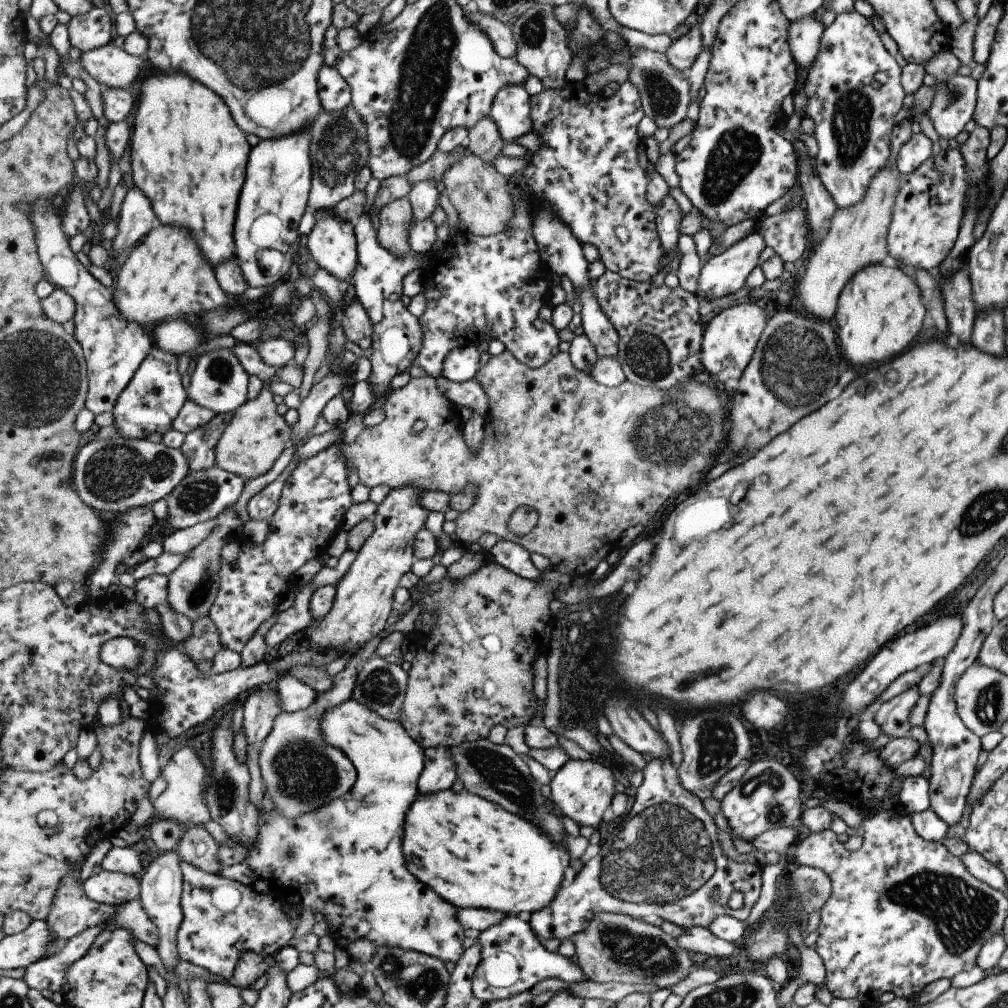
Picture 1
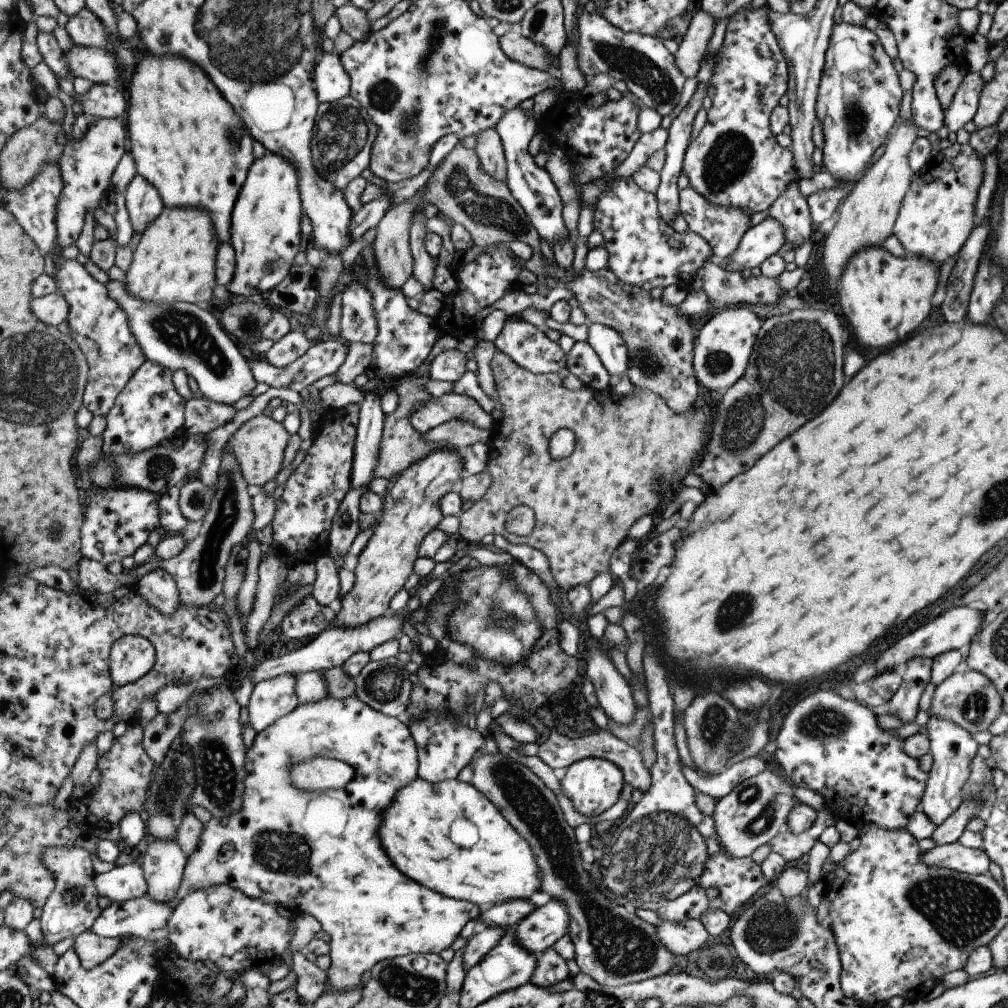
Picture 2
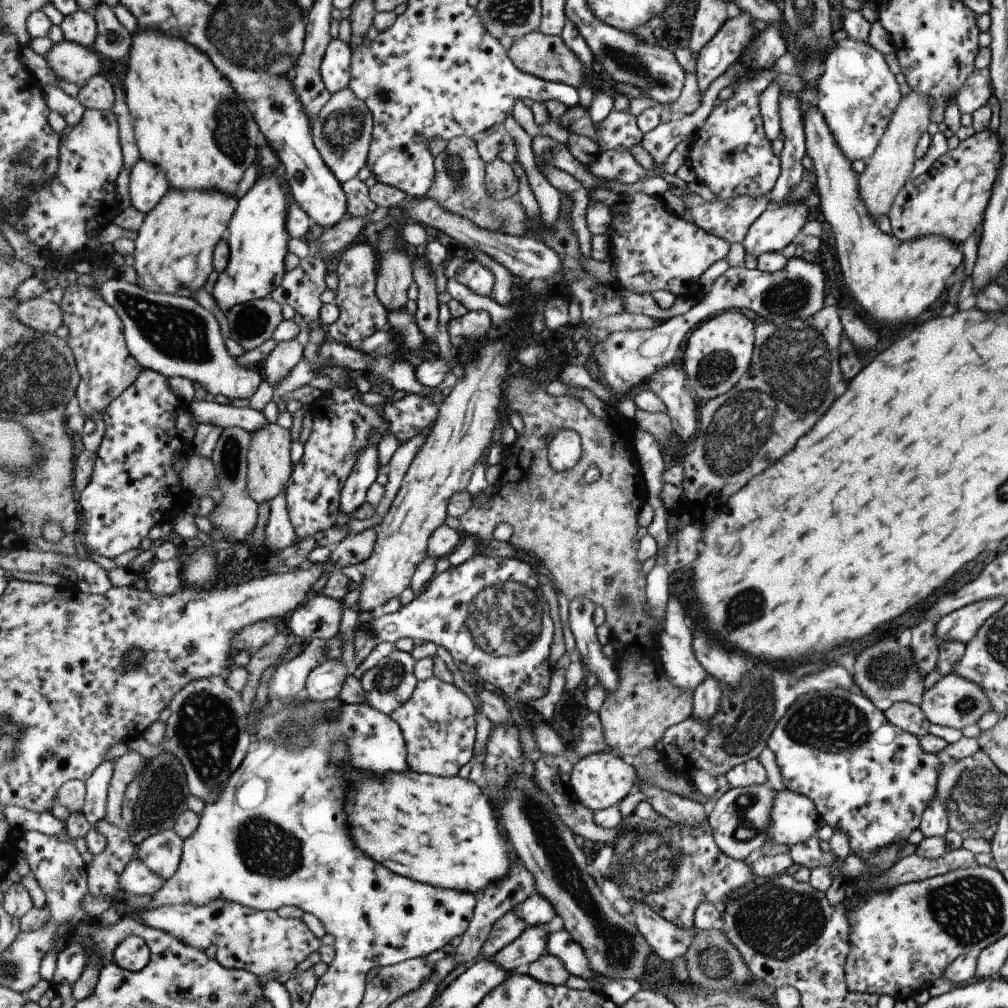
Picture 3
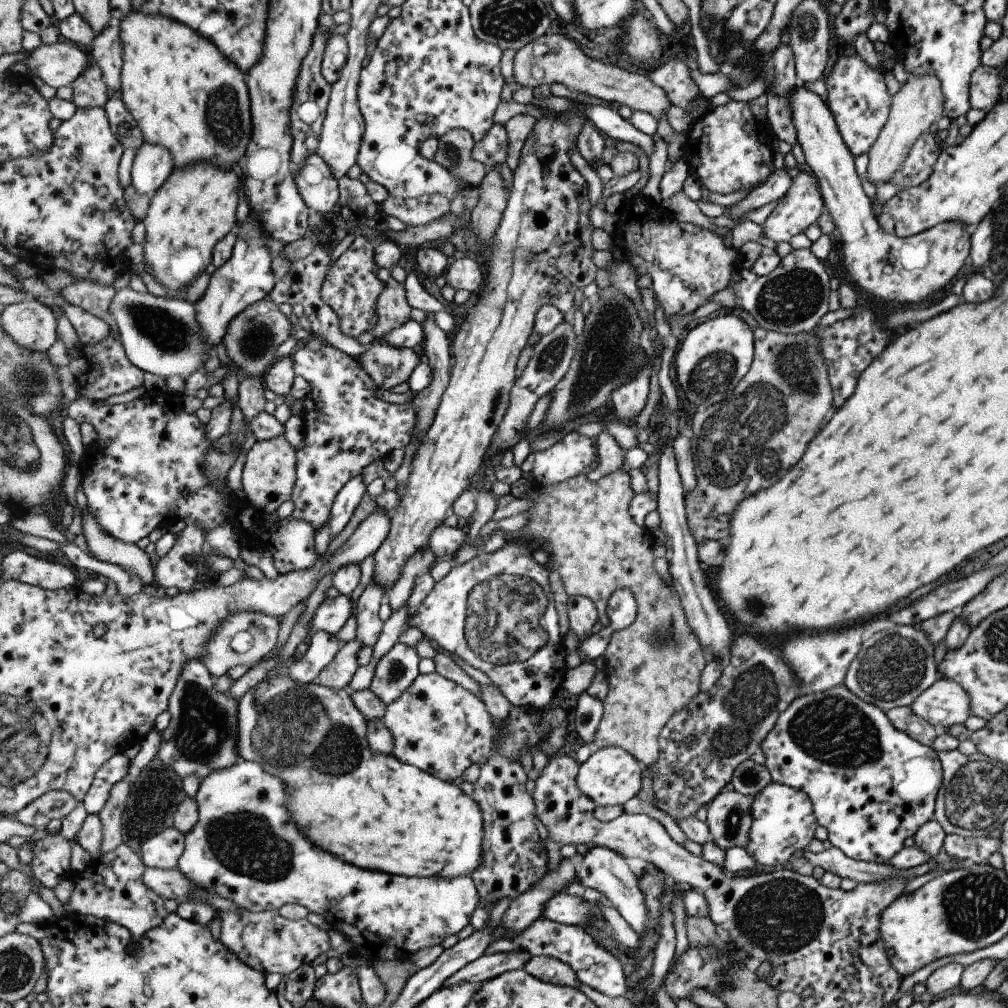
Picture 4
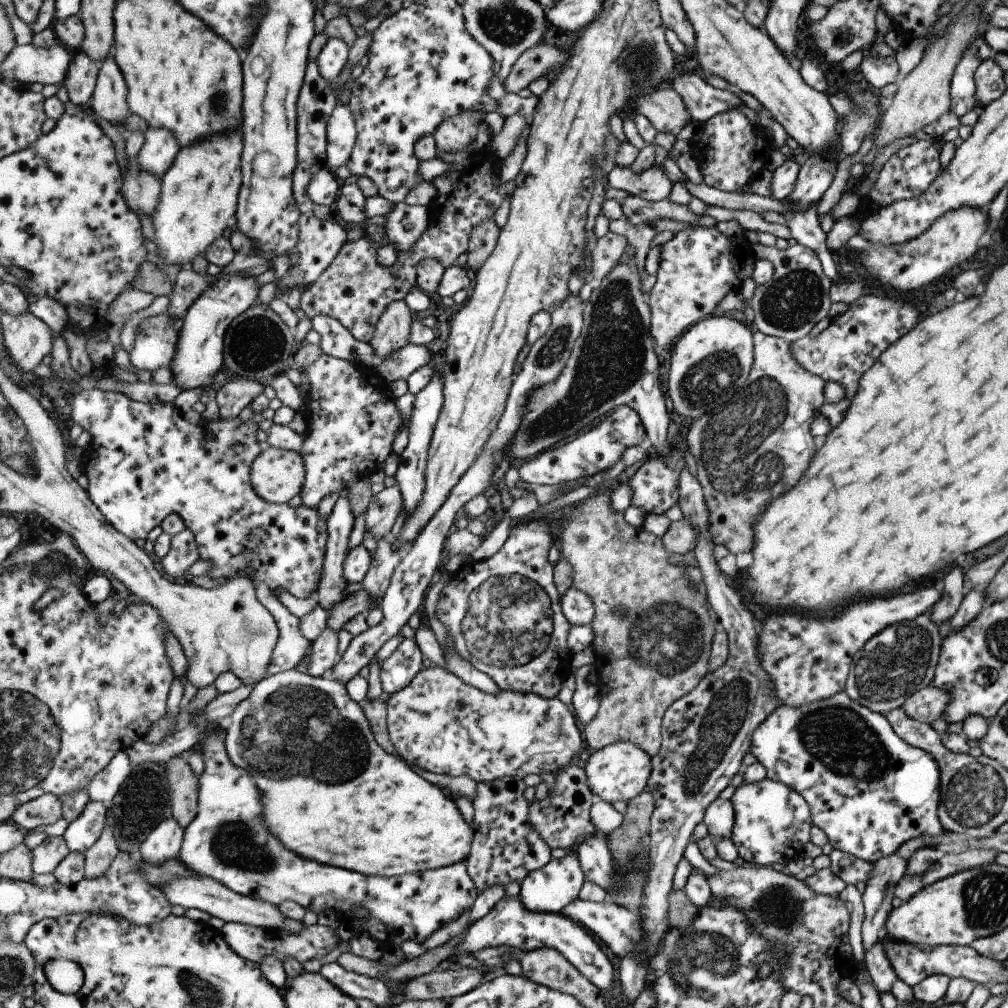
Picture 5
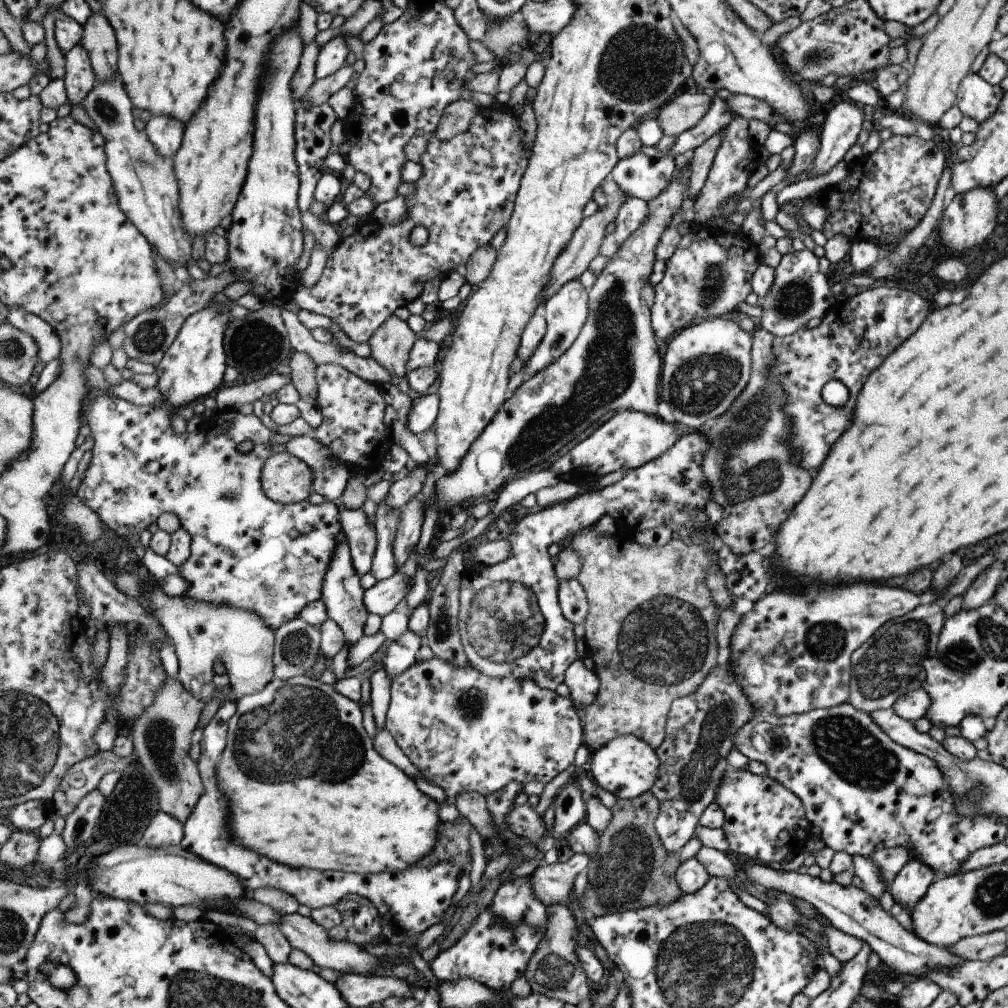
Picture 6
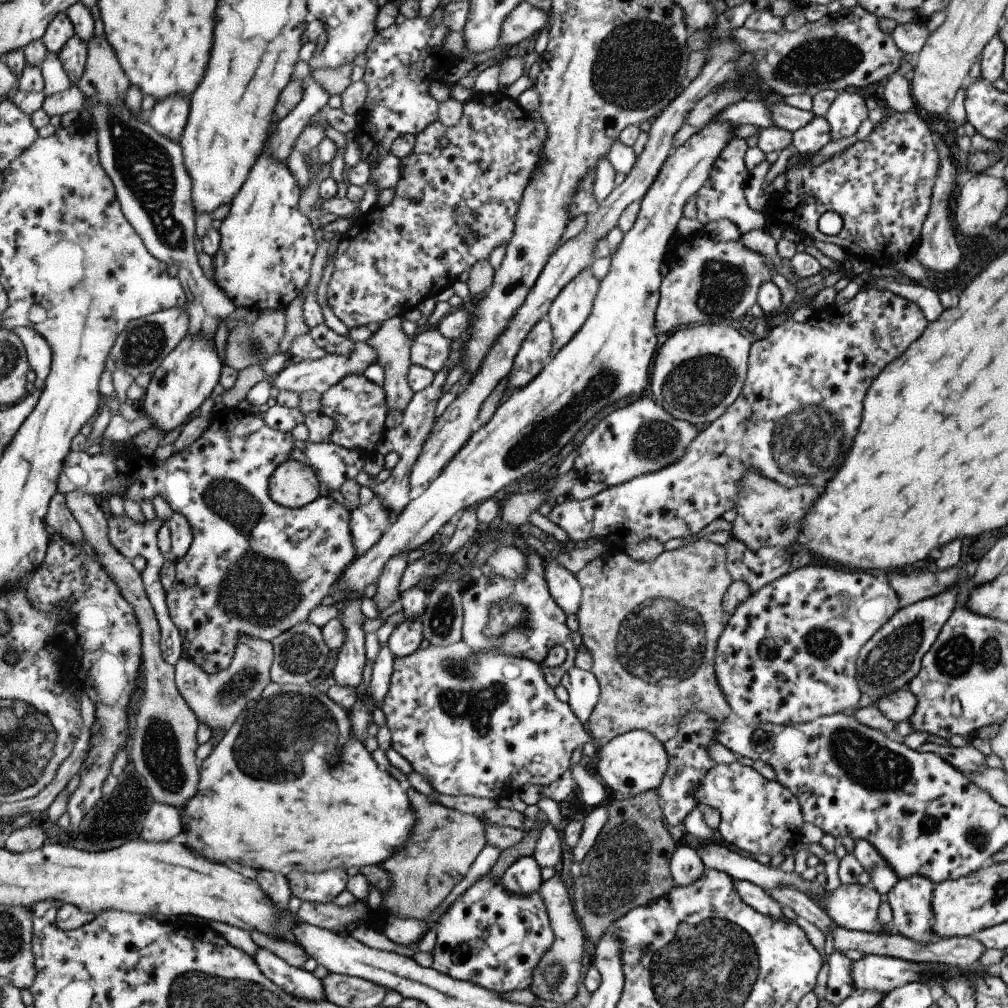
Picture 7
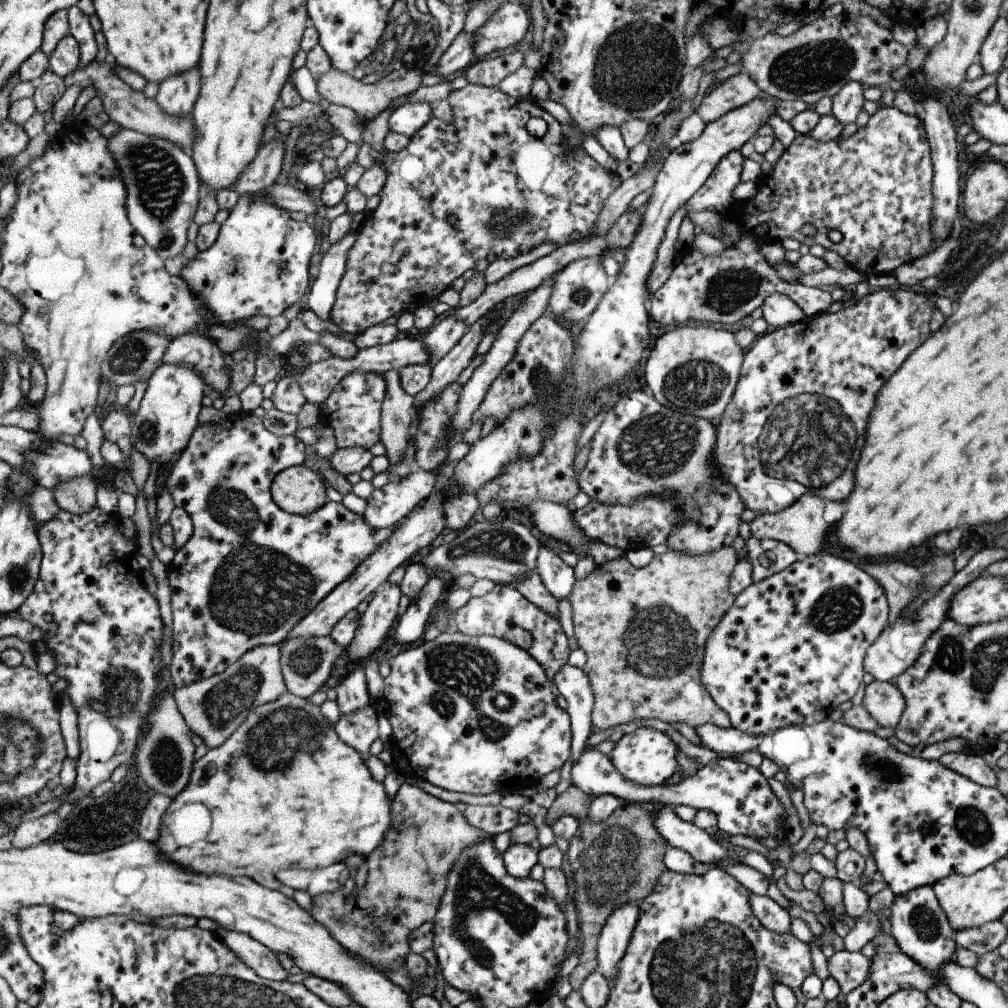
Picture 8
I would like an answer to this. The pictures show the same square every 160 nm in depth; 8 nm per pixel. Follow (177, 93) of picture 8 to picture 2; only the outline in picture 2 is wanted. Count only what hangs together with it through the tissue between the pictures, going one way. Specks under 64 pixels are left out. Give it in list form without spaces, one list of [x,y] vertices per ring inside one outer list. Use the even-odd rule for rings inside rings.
[[[138,173],[125,196],[134,234],[145,234],[145,230],[161,216],[165,208],[159,190]]]

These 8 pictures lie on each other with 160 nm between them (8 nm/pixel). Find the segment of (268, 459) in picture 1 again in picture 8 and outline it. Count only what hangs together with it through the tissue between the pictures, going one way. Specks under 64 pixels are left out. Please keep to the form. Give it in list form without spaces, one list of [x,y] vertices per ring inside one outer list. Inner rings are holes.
[[[305,463],[288,468],[274,480],[275,502],[294,515],[311,515],[328,502],[325,478]]]

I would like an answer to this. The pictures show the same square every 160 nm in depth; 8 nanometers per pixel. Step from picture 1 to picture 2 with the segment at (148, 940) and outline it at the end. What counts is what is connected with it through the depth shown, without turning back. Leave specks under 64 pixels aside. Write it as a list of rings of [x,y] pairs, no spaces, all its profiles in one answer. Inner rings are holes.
[[[357,696],[347,698],[346,700],[328,697],[320,702],[300,703],[294,712],[285,716],[285,718],[281,718],[281,720],[277,720],[273,726],[269,726],[265,732],[259,733],[254,738],[247,752],[247,762],[245,764],[249,776],[247,780],[245,780],[246,795],[243,802],[243,810],[237,812],[237,814],[233,814],[231,818],[212,818],[205,825],[199,848],[188,856],[185,876],[183,882],[181,882],[181,888],[179,888],[179,892],[177,892],[177,896],[175,896],[175,900],[163,904],[162,902],[155,902],[155,899],[147,894],[129,901],[112,902],[111,906],[105,909],[101,916],[97,918],[92,929],[93,932],[99,934],[101,937],[107,938],[137,936],[143,938],[143,940],[149,940],[151,944],[155,944],[155,948],[157,948],[158,951],[163,952],[172,946],[170,943],[169,920],[171,914],[173,914],[179,907],[179,904],[181,904],[181,900],[183,900],[189,892],[203,890],[203,888],[209,888],[209,886],[214,886],[215,884],[229,884],[229,886],[241,890],[241,892],[247,894],[247,896],[251,896],[251,898],[261,898],[261,900],[267,902],[267,904],[275,904],[277,906],[283,905],[296,914],[307,912],[311,914],[311,916],[315,916],[315,918],[321,922],[323,926],[322,930],[331,938],[330,956],[332,959],[332,966],[329,968],[329,980],[327,980],[327,986],[329,986],[331,990],[335,988],[335,990],[343,992],[343,990],[364,988],[363,974],[367,971],[371,972],[375,964],[378,964],[381,960],[398,958],[399,956],[406,956],[409,954],[423,956],[426,953],[443,952],[443,950],[450,948],[451,944],[461,936],[461,930],[467,926],[467,922],[475,922],[475,918],[479,918],[479,914],[481,914],[482,910],[477,904],[473,904],[473,902],[465,902],[465,900],[455,900],[455,898],[443,896],[443,894],[430,890],[414,879],[411,879],[409,876],[406,876],[405,873],[401,872],[401,870],[395,866],[395,862],[391,860],[391,856],[387,854],[385,846],[382,846],[381,836],[379,836],[379,832],[381,832],[379,828],[381,828],[381,824],[383,824],[383,816],[389,812],[387,808],[391,808],[391,804],[394,804],[395,796],[398,795],[399,790],[403,790],[403,788],[407,787],[407,784],[411,784],[413,780],[419,778],[419,766],[419,748],[413,737],[413,732],[411,732],[409,725],[403,724],[399,718],[389,717],[374,710],[369,704],[365,704],[365,702],[359,700]],[[315,756],[338,759],[353,766],[353,768],[356,769],[355,780],[347,784],[345,788],[341,788],[341,790],[303,792],[303,790],[295,788],[295,784],[293,784],[293,780],[291,780],[291,768],[293,768],[295,764],[307,762],[307,760],[311,760],[311,758],[315,758]]]

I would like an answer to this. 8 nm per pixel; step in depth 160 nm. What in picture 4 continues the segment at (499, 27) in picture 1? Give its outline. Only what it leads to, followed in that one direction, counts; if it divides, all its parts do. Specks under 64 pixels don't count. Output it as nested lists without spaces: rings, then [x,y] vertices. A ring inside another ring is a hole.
[[[545,34],[529,42],[514,56],[514,80],[521,87],[534,90],[542,85],[560,83],[571,91],[585,93],[606,102],[617,102],[629,107],[633,112],[647,112],[655,120],[667,113],[670,102],[661,88],[655,86],[644,72],[629,72],[614,65],[593,60],[583,54],[583,50],[569,38],[559,34]]]

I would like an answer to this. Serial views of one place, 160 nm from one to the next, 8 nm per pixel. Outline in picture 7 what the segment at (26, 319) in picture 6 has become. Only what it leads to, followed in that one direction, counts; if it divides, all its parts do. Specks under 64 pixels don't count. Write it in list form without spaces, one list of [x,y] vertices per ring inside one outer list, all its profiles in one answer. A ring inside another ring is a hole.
[[[19,326],[14,332],[23,340],[27,346],[27,355],[31,369],[36,373],[35,388],[44,390],[47,378],[52,370],[53,350],[51,344],[39,334],[35,328],[29,326]]]

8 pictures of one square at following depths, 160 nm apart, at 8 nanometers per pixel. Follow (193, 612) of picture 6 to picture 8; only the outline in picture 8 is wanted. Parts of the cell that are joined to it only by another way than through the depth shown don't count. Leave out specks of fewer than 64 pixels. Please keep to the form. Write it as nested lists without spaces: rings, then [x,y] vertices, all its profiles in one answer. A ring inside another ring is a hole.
[[[261,645],[247,652],[239,662],[230,666],[225,672],[203,679],[193,684],[176,689],[173,692],[179,710],[183,713],[187,724],[196,735],[199,735],[207,748],[216,749],[222,747],[243,721],[257,707],[275,702],[282,694],[289,692],[286,686],[285,676],[282,671],[282,649],[280,645]]]

